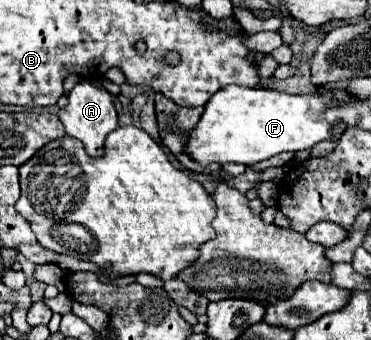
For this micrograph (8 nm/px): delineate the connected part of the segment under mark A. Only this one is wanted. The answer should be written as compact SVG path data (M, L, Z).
M81 81L69 93L67 107L59 109L57 115L59 115L59 119L61 119L63 127L65 127L65 133L69 137L79 139L85 145L85 151L87 151L89 157L105 155L105 137L117 127L117 111L115 111L111 93L107 93L105 89L95 87L89 81Z

